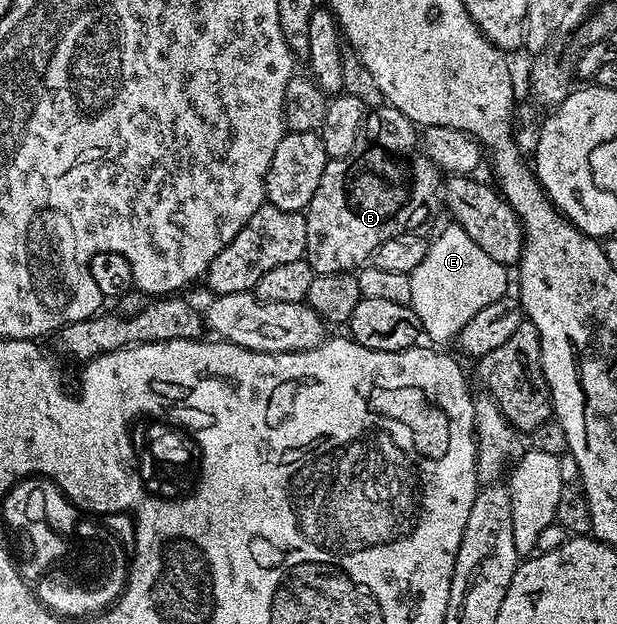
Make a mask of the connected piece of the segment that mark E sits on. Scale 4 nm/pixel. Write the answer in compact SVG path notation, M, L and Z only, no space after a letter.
M456 224L438 236L434 242L428 243L423 260L409 275L411 280L411 300L409 305L421 321L421 329L430 334L437 342L452 343L461 329L479 312L479 308L487 308L487 304L495 304L495 300L506 297L511 286L506 267L500 266L463 228Z

